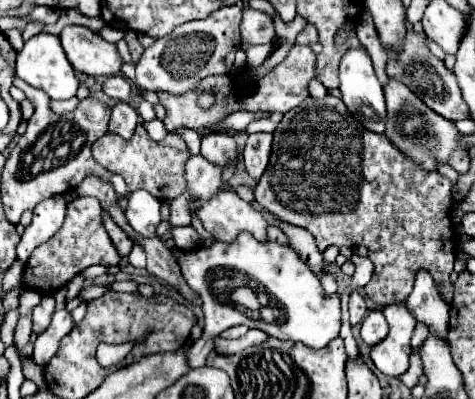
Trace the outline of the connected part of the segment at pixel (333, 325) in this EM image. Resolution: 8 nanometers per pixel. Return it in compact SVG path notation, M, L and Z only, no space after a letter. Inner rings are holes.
M242 233L232 245L226 245L222 241L216 241L208 249L194 249L194 251L180 251L174 249L178 255L178 265L182 269L182 275L186 283L202 297L202 311L204 311L204 335L192 345L188 351L188 365L192 369L202 367L206 363L208 353L212 351L212 339L220 335L224 329L236 327L236 325L246 325L246 327L256 327L270 337L276 339L290 339L290 341L300 341L312 349L324 349L330 341L334 341L340 333L342 325L342 315L340 315L340 297L338 295L328 295L318 277L310 271L304 261L300 261L300 255L292 247L284 247L278 243L264 243L260 245L250 233ZM226 271L240 271L248 279L260 283L270 297L274 297L278 303L284 305L284 311L288 319L284 323L264 323L262 319L254 321L246 317L242 311L238 311L234 305L224 305L216 299L214 295L214 283L222 279L222 273Z

